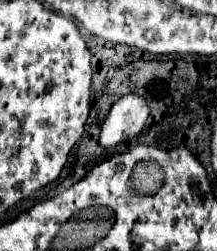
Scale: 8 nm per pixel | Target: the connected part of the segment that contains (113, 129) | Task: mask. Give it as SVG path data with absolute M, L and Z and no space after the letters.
M126 94L110 108L100 134L100 146L114 148L138 136L150 116L150 106L138 94Z

